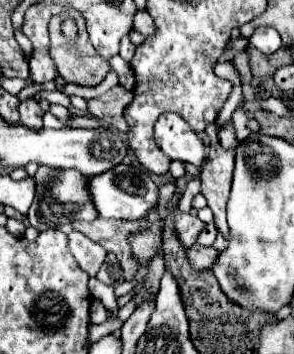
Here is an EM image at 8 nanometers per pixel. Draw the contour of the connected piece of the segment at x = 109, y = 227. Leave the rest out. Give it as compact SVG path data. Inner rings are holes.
M97 218L95 222L75 222L73 224L73 228L77 232L85 234L93 242L97 242L103 248L117 254L127 282L133 280L133 276L139 268L139 260L135 258L133 250L129 246L129 236L143 232L149 226L151 224L147 220L129 222L129 220L107 220L107 218Z

